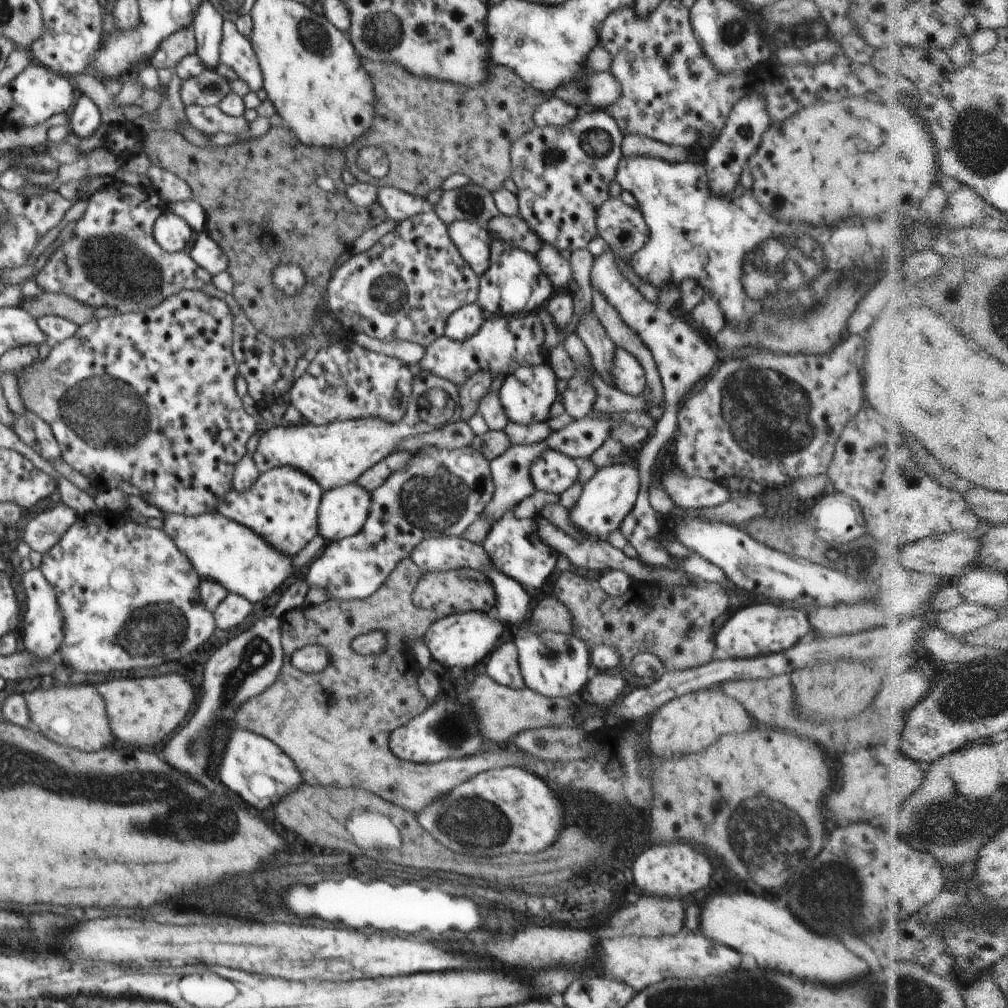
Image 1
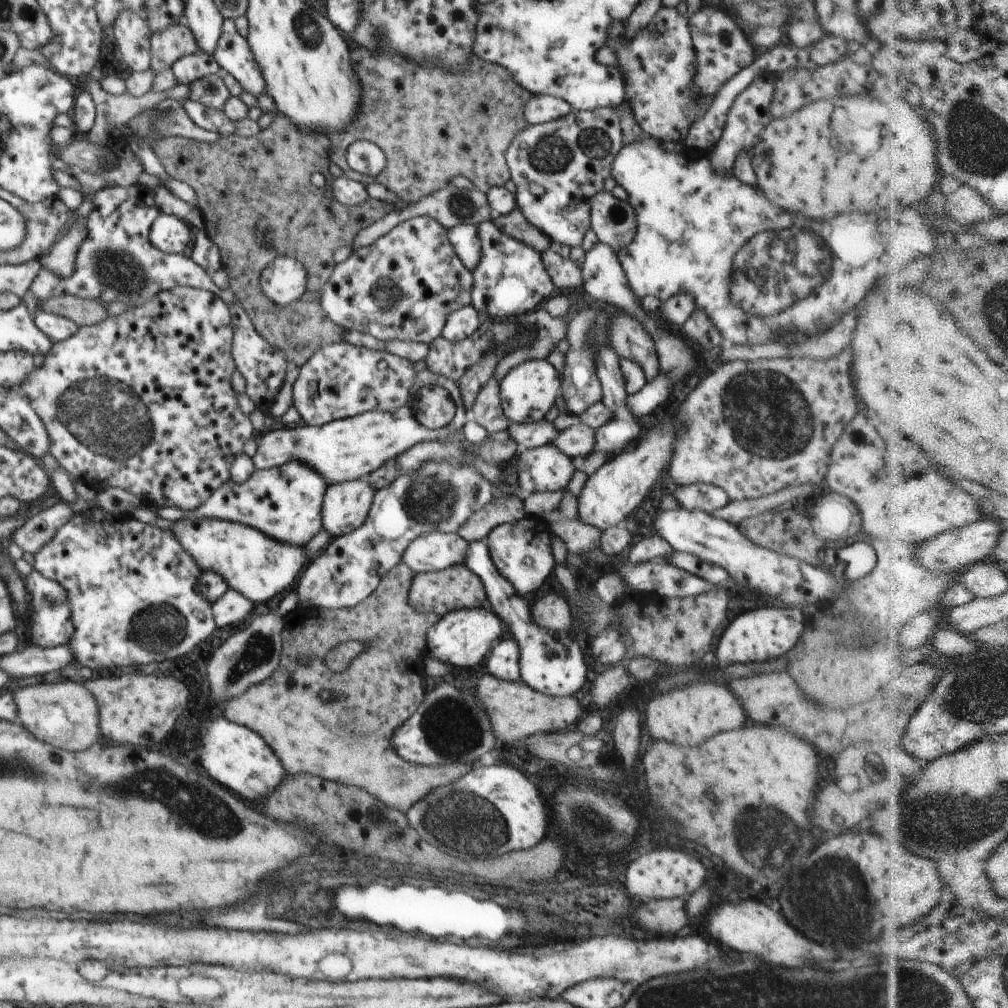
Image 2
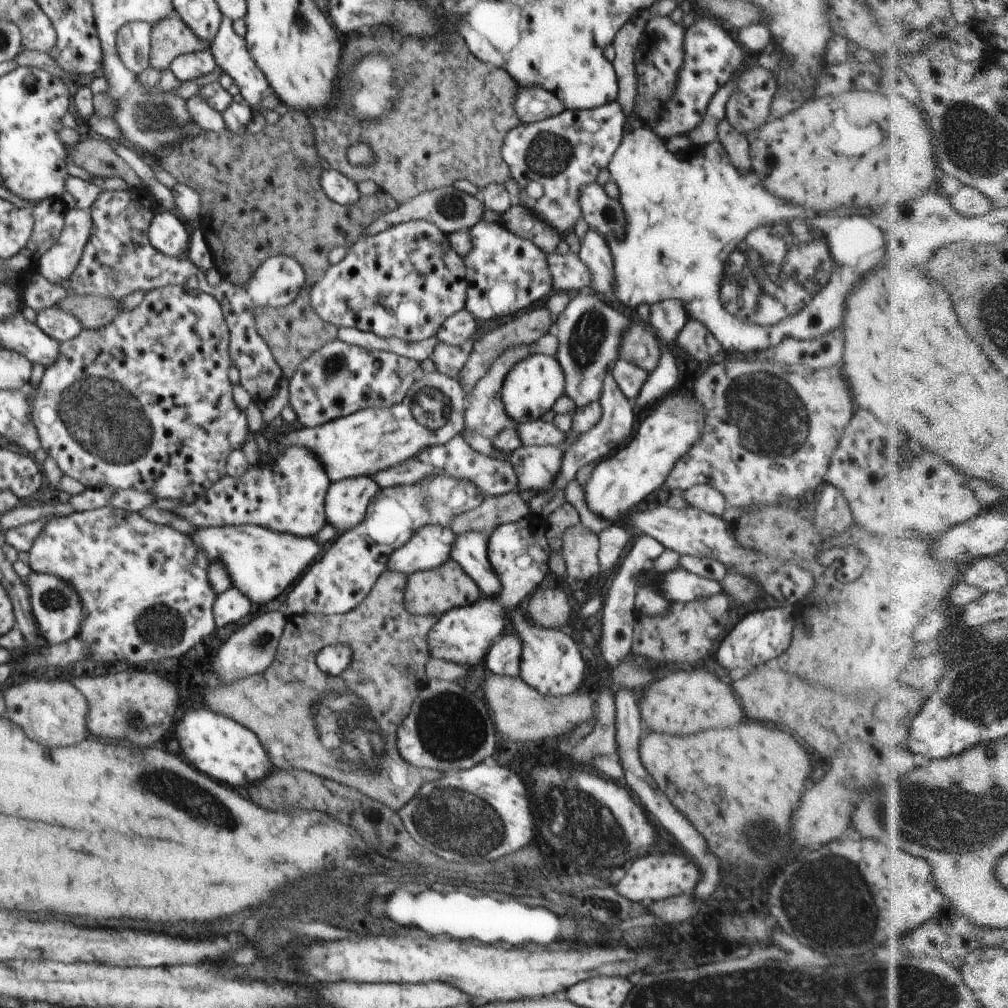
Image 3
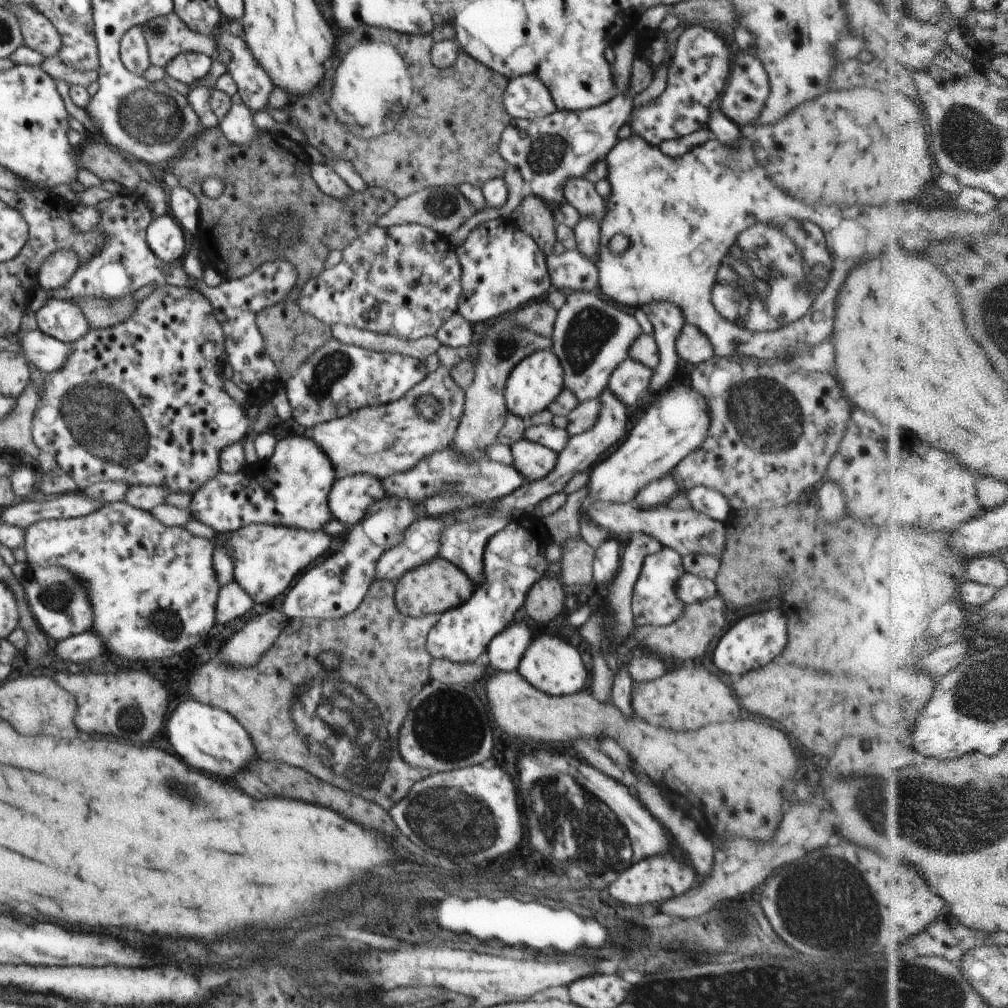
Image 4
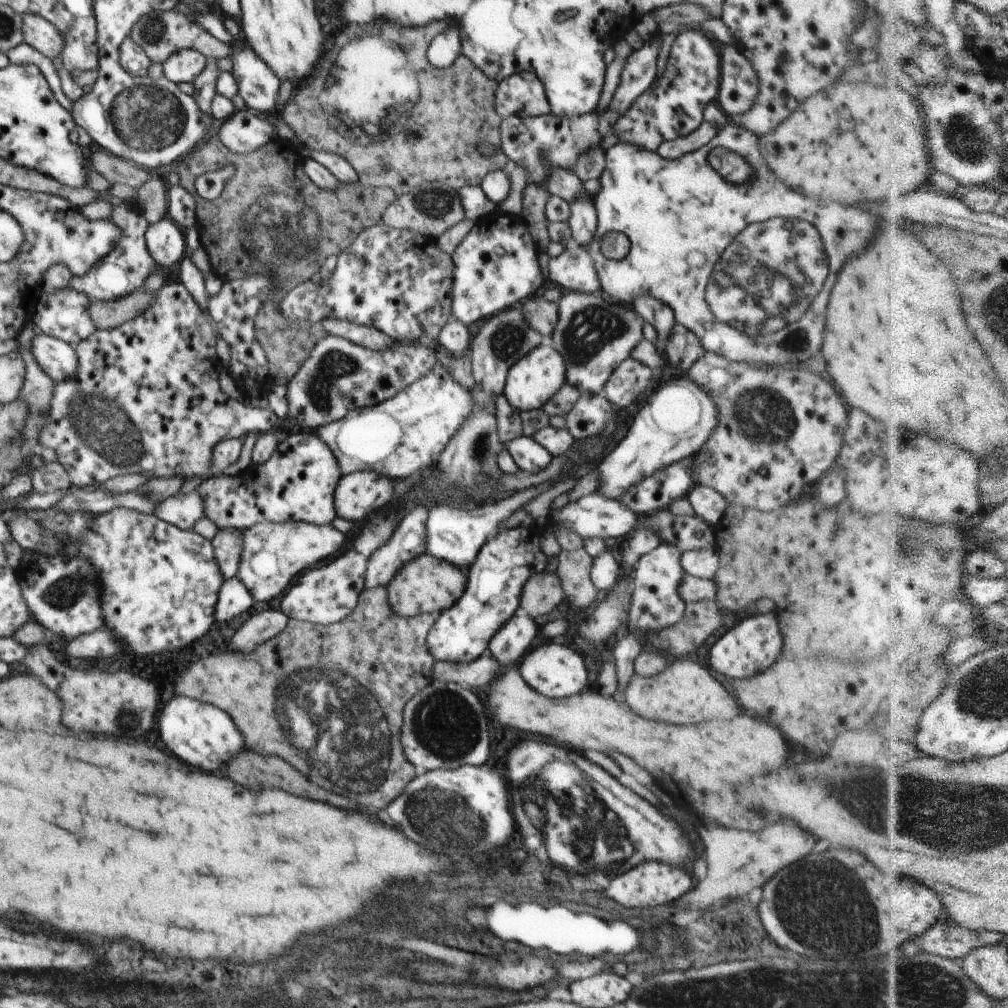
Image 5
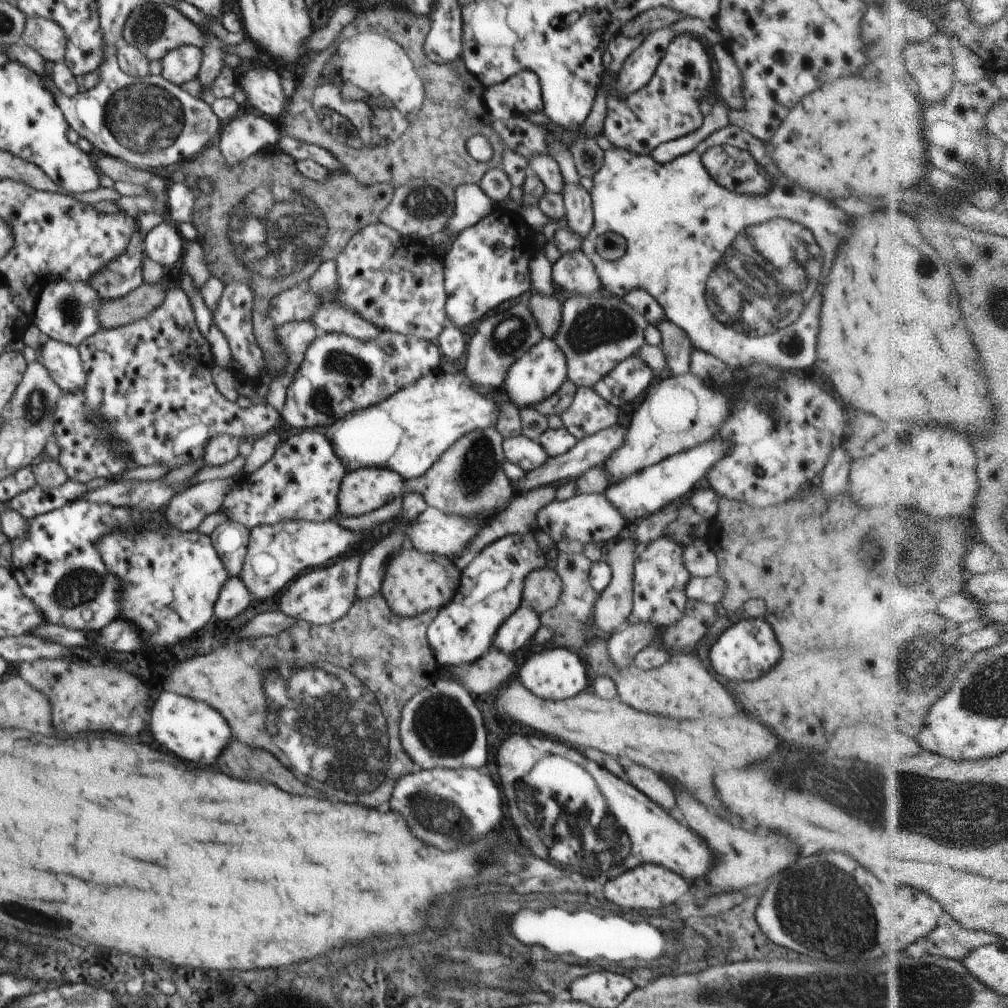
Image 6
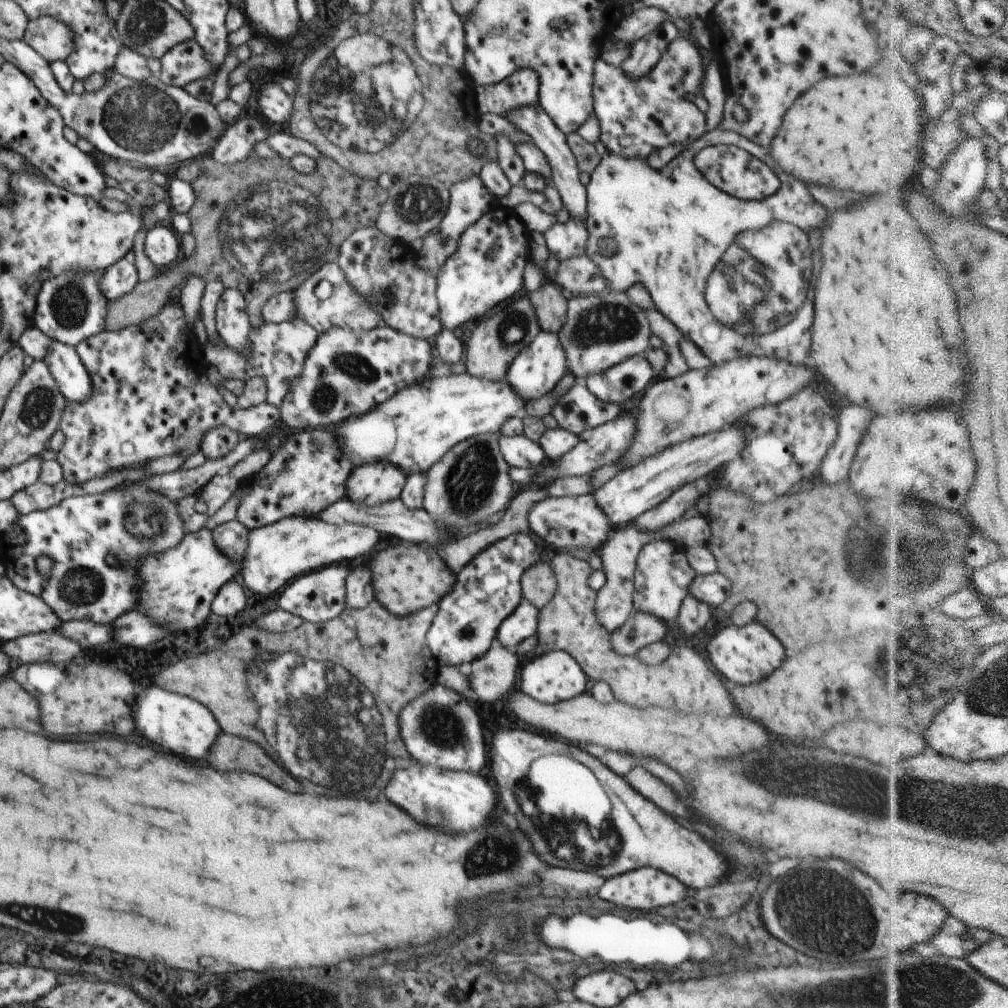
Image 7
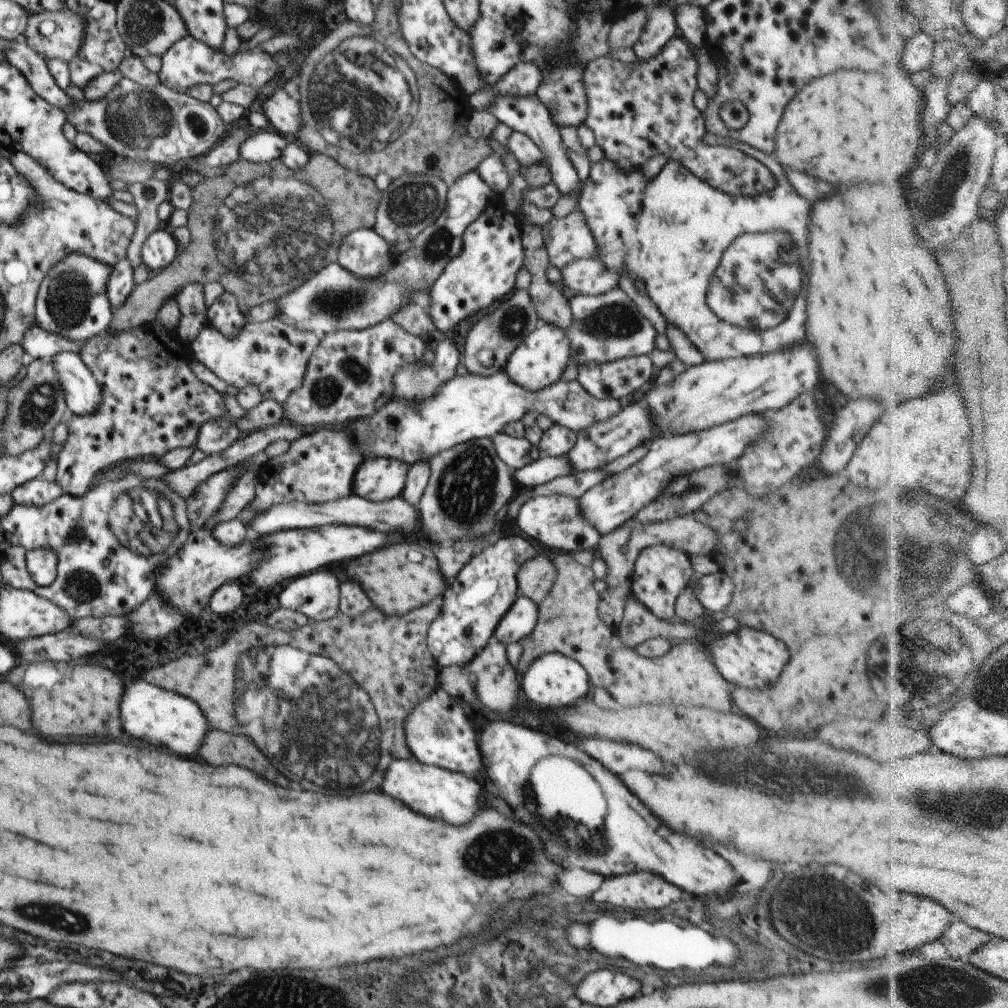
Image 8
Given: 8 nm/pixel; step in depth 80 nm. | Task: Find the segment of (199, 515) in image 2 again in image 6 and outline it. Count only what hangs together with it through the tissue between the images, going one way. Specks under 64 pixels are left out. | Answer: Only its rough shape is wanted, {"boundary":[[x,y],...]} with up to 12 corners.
{"boundary":[[322,432],[239,474],[219,512],[245,526],[332,521],[348,471]]}

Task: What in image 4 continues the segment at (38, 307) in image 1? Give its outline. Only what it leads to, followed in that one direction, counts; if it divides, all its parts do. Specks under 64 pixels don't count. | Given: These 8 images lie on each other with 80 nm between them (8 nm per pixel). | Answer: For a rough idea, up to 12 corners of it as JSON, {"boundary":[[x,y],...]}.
{"boundary":[[121,299],[72,300],[90,329],[110,328],[130,318],[138,304]]}

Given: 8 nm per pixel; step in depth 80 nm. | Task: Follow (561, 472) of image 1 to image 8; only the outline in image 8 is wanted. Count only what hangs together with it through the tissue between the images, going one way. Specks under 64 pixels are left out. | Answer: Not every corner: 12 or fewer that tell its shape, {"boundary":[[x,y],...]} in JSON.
{"boundary":[[500,431],[492,440],[512,471],[543,455],[525,436]]}

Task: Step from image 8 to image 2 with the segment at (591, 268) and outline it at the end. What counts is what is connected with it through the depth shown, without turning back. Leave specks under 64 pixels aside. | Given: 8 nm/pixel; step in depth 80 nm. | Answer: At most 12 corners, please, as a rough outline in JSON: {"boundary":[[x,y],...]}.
{"boundary":[[556,247],[541,253],[544,268],[560,290],[580,290],[582,268]]}

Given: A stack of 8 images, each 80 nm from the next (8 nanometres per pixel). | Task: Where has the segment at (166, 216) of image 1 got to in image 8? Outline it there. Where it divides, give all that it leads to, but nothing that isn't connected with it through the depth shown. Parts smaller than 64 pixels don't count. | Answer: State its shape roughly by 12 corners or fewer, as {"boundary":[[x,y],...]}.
{"boundary":[[156,229],[142,245],[151,275],[180,253],[170,232]]}

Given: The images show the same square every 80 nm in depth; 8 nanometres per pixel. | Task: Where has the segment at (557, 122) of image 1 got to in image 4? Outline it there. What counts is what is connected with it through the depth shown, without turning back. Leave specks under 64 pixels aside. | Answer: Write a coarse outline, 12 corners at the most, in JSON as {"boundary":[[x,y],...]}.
{"boundary":[[534,75],[509,79],[503,103],[514,119],[557,110]]}

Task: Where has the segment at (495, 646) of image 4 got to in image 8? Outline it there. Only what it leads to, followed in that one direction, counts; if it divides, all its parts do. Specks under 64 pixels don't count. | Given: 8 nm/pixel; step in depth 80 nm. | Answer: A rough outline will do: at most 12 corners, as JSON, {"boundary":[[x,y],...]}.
{"boundary":[[519,595],[493,635],[505,645],[534,630],[537,604]]}

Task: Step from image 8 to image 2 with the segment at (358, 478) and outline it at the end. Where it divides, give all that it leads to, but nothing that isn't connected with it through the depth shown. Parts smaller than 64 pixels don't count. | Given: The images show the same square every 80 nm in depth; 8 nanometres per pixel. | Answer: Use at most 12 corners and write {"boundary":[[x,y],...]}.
{"boundary":[[365,478],[330,485],[321,517],[330,538],[364,524],[375,492]]}

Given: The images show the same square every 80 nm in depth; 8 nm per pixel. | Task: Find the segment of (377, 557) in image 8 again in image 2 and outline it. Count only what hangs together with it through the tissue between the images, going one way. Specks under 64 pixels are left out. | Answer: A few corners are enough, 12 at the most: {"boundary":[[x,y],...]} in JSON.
{"boundary":[[464,564],[417,573],[409,603],[440,618],[488,608],[482,580]]}

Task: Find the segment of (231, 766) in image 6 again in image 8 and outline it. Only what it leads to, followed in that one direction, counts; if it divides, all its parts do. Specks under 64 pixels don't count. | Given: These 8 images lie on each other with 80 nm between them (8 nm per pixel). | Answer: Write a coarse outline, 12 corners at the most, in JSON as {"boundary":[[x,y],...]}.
{"boundary":[[210,728],[200,756],[214,766],[240,764],[284,788],[282,776],[248,735]]}

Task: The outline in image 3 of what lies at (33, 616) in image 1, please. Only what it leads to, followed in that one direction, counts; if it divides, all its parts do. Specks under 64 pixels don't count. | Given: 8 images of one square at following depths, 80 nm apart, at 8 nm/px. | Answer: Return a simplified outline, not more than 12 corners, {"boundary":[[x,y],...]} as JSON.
{"boundary":[[54,575],[25,580],[37,631],[47,644],[76,637],[83,610]]}

